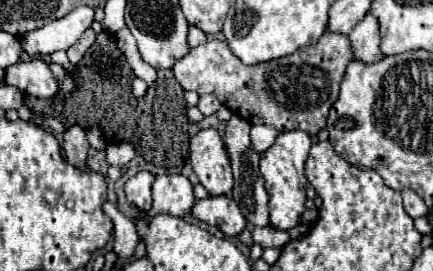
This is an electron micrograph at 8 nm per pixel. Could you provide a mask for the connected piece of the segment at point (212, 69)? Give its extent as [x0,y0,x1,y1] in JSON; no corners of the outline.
[173,31,353,135]

